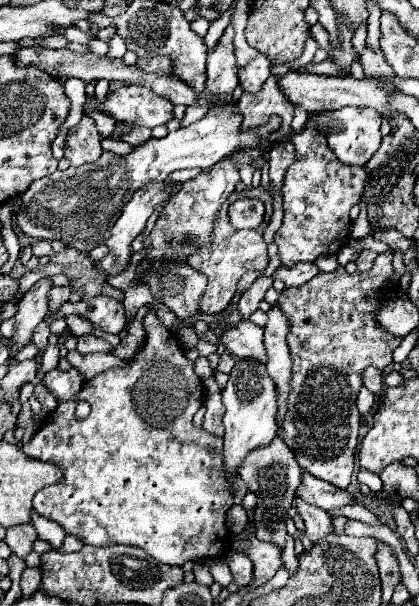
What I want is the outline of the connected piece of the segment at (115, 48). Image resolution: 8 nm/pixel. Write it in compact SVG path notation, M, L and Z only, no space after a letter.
M115 35L109 42L109 51L107 56L109 58L123 58L126 52L125 41L119 36Z

